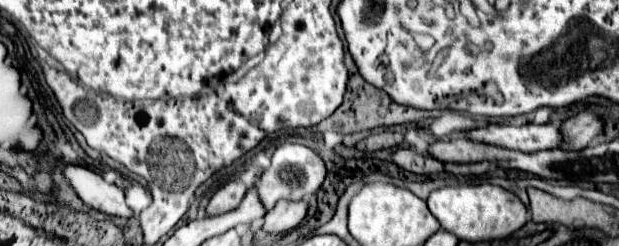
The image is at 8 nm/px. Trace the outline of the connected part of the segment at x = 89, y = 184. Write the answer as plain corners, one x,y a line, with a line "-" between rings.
65,165
63,177
69,181
73,191
85,205
107,215
133,217
133,211
125,205
123,191
117,185
109,185
95,171
81,165

